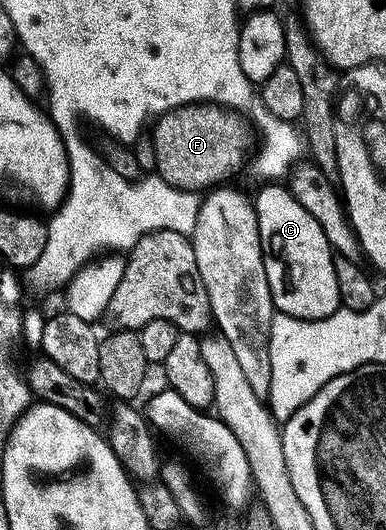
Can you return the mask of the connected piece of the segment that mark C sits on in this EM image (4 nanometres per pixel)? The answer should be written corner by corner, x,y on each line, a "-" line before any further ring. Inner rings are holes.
267,185
259,196
255,195
253,202
260,223
261,245
264,251
264,265
268,273
269,287
278,314
288,315
294,319
305,321
321,321
329,318
340,310
339,290
337,289
337,269
335,268
335,252
325,238
325,232
317,220
306,211
302,205
297,205
297,197
283,185

